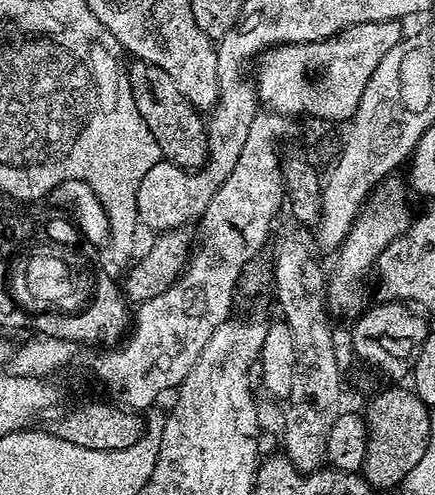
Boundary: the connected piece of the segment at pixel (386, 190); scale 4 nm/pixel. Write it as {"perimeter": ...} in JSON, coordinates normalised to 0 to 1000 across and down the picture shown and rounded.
{"perimeter":[[[915,358],[887,360],[862,378],[853,398],[844,402],[786,497],[775,507],[768,523],[770,547],[759,547],[756,568],[747,578],[747,610],[763,628],[782,626],[789,634],[814,636],[828,624],[825,618],[825,568],[844,543],[860,539],[871,527],[876,509],[903,485],[913,485],[943,461],[949,446],[949,430],[936,418],[936,392],[940,384]]]}

